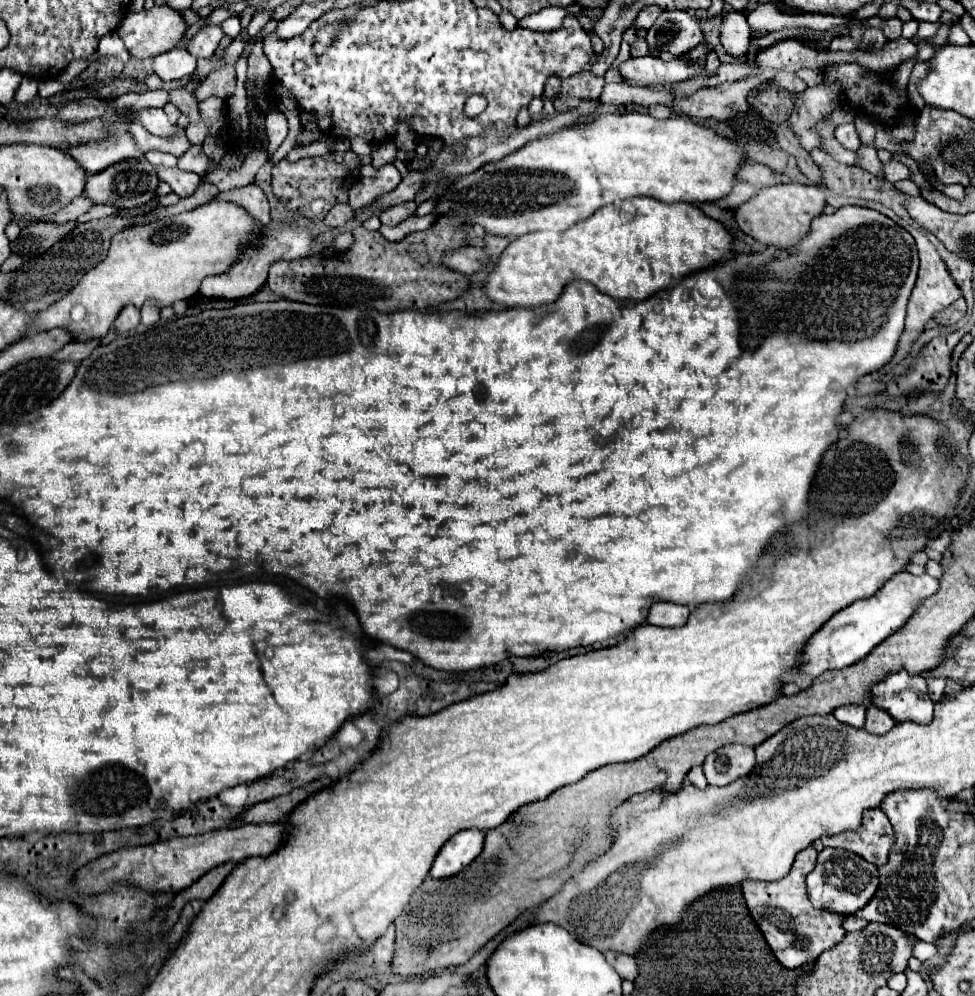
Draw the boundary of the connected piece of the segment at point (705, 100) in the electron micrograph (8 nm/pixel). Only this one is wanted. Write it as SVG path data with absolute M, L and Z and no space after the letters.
M738 80L716 88L702 88L690 98L676 96L674 108L678 114L686 114L690 118L728 120L734 114L734 108L748 110L746 96L748 86L744 86L744 80Z

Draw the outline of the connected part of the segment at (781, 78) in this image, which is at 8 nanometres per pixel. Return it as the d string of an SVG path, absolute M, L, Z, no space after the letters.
M778 72L772 82L784 86L786 90L790 90L790 92L794 92L794 94L800 94L800 92L806 90L806 84L804 84L794 72Z

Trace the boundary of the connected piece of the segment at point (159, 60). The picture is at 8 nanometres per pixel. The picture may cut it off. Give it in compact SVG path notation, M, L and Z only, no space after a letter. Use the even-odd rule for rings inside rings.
M172 48L164 54L158 54L152 60L152 70L164 80L180 80L184 76L192 74L192 68L196 68L196 58L188 54L186 48Z

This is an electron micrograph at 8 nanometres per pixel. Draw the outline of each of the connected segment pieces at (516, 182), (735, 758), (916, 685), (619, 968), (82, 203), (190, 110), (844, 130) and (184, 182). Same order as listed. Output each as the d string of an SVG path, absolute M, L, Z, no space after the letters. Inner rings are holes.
M640 112L604 114L594 118L590 124L570 126L540 136L502 160L490 162L480 170L458 178L440 196L436 214L458 212L464 222L478 224L488 234L498 236L522 236L536 230L562 232L576 222L586 220L608 202L636 196L650 196L660 202L716 202L730 194L736 184L736 172L744 162L746 154L736 142L720 136L704 124L696 124L686 116L656 120Z
M728 744L712 752L704 760L704 774L708 784L726 786L740 776L746 776L756 764L754 748L742 744Z
M900 670L900 672L894 672L894 674L888 674L886 680L874 684L870 688L870 696L872 696L872 704L884 712L888 712L896 722L906 722L906 720L912 720L912 722L918 722L918 724L928 724L932 720L932 710L934 710L934 704L926 692L926 680L924 676L910 676L906 670Z
M608 950L608 952L604 952L604 958L608 960L608 964L610 964L624 980L636 980L638 972L636 972L636 960L634 960L634 956Z
M80 196L80 198L72 200L64 210L60 210L58 214L54 214L54 216L52 216L52 220L54 220L54 222L70 222L70 220L76 220L78 216L86 214L92 206L94 206L94 202L92 202L90 198Z
M172 88L168 90L168 96L170 96L170 102L190 118L190 122L196 122L200 112L198 112L198 102L194 98L192 92L188 92L186 88Z
M844 124L844 126L838 126L836 128L836 138L838 142L848 148L848 150L858 150L860 148L860 138L858 138L858 132L854 128L854 124Z
M158 166L158 176L162 182L168 182L172 186L172 190L180 196L180 198L188 198L196 192L196 188L200 186L200 176L194 172L184 172L180 168L164 168Z

